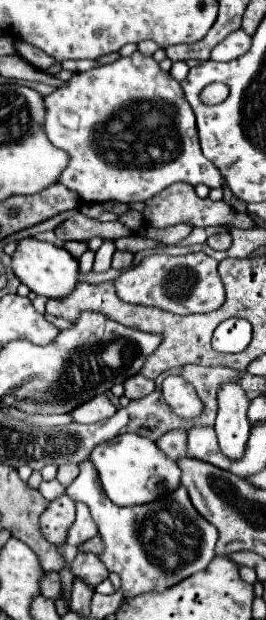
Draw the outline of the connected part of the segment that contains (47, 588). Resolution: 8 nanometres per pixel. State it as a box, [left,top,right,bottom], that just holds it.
[41,572,63,602]

